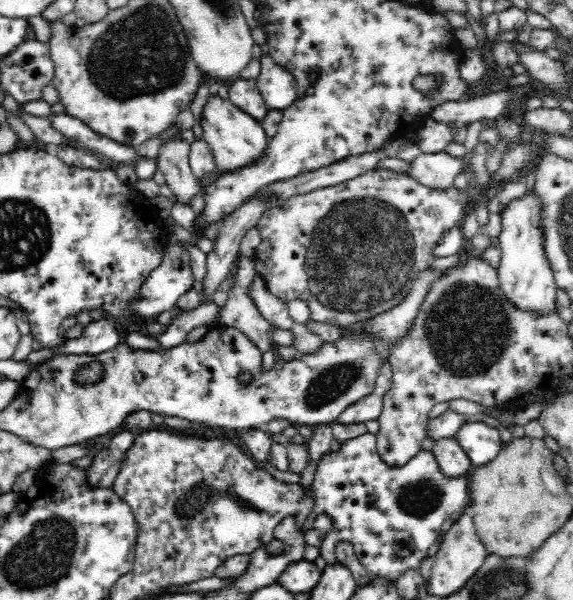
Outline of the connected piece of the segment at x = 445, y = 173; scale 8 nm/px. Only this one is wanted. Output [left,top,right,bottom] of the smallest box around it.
[407,151,465,188]

